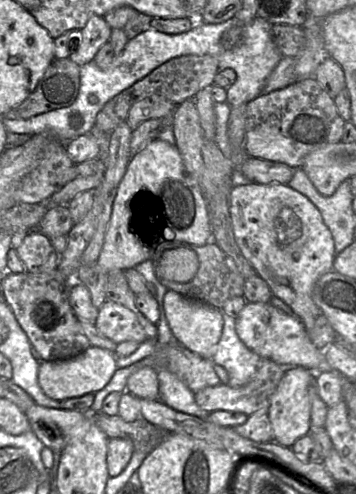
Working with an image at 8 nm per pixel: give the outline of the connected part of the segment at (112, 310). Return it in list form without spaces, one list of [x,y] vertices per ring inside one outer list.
[[[106,300],[99,307],[94,326],[104,337],[116,344],[126,341],[141,344],[147,340],[134,313],[113,301]]]

